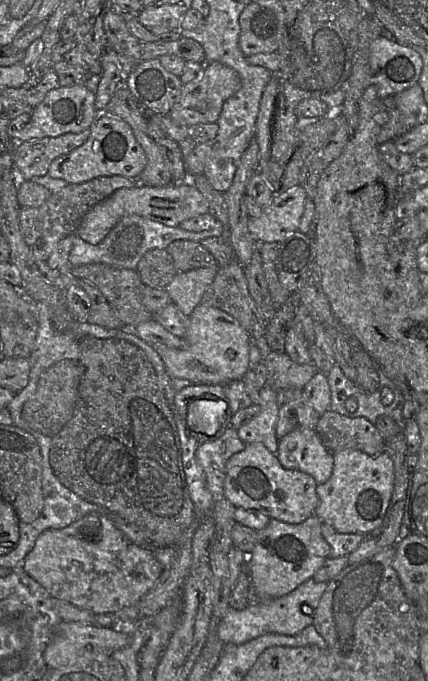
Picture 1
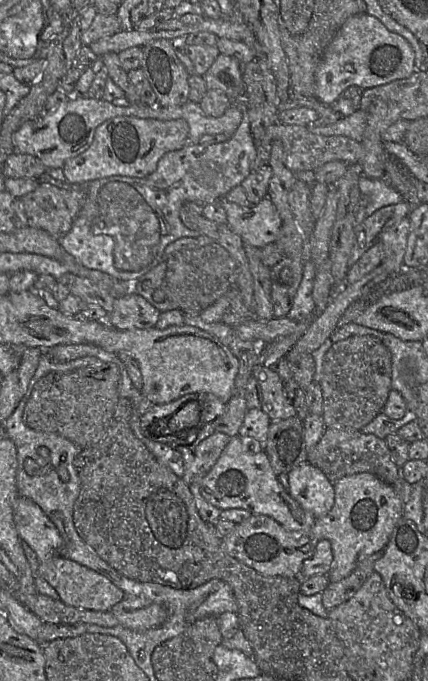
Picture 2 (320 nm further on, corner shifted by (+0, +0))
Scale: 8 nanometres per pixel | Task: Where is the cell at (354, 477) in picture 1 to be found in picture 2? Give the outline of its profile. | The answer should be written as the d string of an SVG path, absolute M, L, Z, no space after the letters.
M371 473L343 477L334 483L335 502L332 509L316 518L309 537L314 541L328 540L333 551L333 562L327 574L329 583L347 577L368 556L383 552L390 537L403 517L404 503L393 485Z

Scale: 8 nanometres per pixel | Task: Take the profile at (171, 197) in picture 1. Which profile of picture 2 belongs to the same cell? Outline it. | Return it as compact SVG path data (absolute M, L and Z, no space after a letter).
M268 196L250 207L242 207L225 199L221 201L227 225L241 237L244 244L261 249L278 239L282 221Z

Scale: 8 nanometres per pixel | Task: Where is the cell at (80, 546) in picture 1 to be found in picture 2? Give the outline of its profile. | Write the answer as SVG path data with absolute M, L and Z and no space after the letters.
M18 496L13 517L20 540L34 550L40 563L58 555L63 540L56 526L35 502Z

